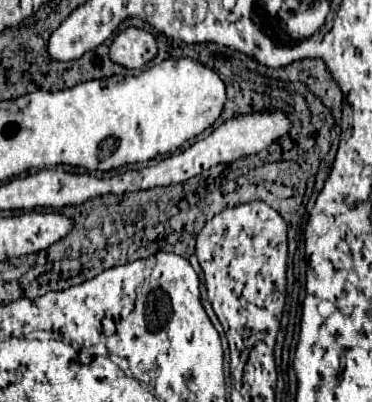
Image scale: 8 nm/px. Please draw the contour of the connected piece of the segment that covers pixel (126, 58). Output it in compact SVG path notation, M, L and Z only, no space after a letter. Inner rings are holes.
M125 28L115 36L109 58L129 70L139 70L157 56L157 40L139 28Z

